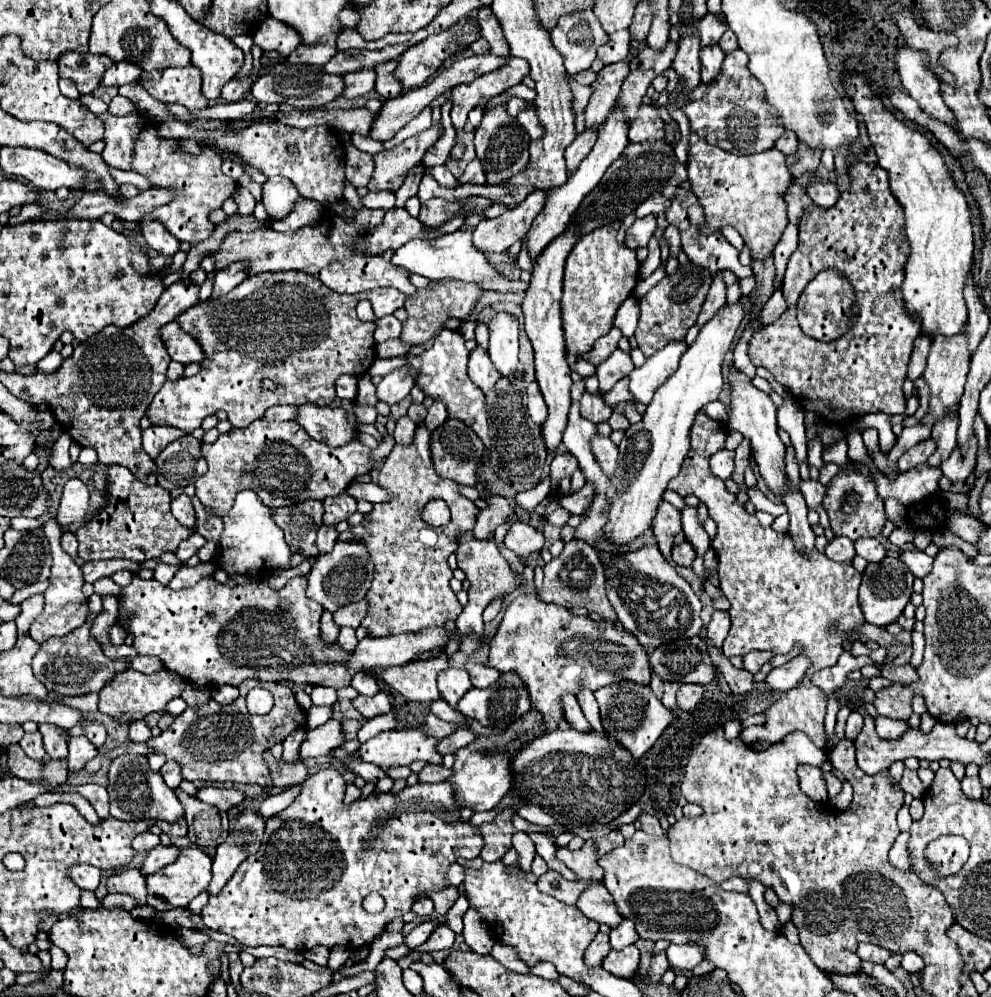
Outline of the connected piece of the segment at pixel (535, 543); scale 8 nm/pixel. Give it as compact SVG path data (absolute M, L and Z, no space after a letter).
M517 521L511 525L509 533L505 535L505 545L513 549L519 557L527 557L543 547L543 533L537 531L533 525Z

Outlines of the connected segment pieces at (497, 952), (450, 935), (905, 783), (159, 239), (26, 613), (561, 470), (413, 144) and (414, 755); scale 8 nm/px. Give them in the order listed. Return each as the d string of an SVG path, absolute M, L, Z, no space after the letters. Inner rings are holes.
M497 943L495 949L491 951L491 955L499 961L503 961L503 965L509 969L509 971L515 971L515 973L531 973L527 965L523 965L521 961L517 961L515 957L515 951L503 943Z
M439 925L439 929L435 929L431 933L431 937L419 949L414 949L411 952L425 953L425 951L429 951L429 953L433 953L433 951L449 949L453 945L453 941L455 941L455 933L447 925Z
M905 769L905 773L903 773L903 781L901 781L901 787L903 787L903 791L905 793L911 793L913 797L923 797L923 793L925 793L925 787L923 787L923 783L919 781L919 777L917 777L917 771L911 771L911 769Z
M157 219L147 221L143 225L141 233L147 239L147 245L151 249L155 249L157 253L161 253L161 255L169 255L171 257L171 255L175 255L179 251L179 241L171 233L167 233L167 229Z
M41 593L25 599L21 603L21 615L15 621L17 623L17 629L19 631L29 631L29 625L37 619L37 615L41 613L41 609L43 609L43 595Z
M565 453L565 455L557 455L551 463L551 475L553 475L553 485L551 485L551 493L557 491L557 485L559 485L559 479L563 477L571 477L573 471L579 469L579 463L575 461L575 457L571 453Z
M431 125L415 137L405 139L389 151L375 155L375 171L369 181L369 191L391 191L395 193L407 175L409 169L421 163L425 151L441 137L441 125Z
M423 727L393 729L379 733L361 745L359 755L363 761L379 765L383 769L397 765L411 765L417 759L423 759L433 765L441 765L443 757L437 753L439 739L427 737Z

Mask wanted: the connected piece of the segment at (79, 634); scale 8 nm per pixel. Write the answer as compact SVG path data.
M85 621L79 629L71 631L67 637L53 637L51 641L41 643L41 649L35 653L31 667L33 667L33 675L51 691L57 695L85 695L85 693L99 693L105 683L115 677L117 673L127 669L127 663L131 665L131 669L137 669L141 673L155 673L159 669L163 669L163 663L157 657L133 657L133 659L119 659L119 661L111 661L109 657L103 655L99 643L93 639L91 635L91 621Z

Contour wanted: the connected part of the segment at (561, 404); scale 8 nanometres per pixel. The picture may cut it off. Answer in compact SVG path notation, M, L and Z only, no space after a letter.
M567 227L565 233L561 233L557 239L553 239L543 253L537 257L533 267L533 277L529 283L529 289L523 299L523 315L525 315L525 331L529 341L535 349L535 371L537 371L537 383L541 387L541 393L545 397L545 403L549 407L549 415L545 423L541 425L541 437L547 447L547 451L555 451L561 443L561 435L567 425L567 413L571 405L571 369L565 359L565 337L561 327L561 285L563 285L563 269L565 259L573 245L579 239L579 229Z

